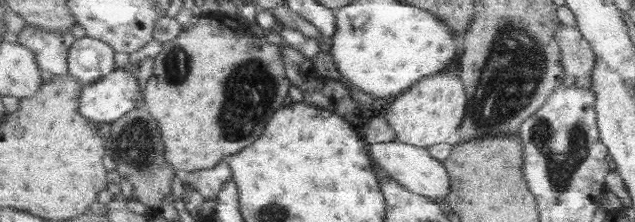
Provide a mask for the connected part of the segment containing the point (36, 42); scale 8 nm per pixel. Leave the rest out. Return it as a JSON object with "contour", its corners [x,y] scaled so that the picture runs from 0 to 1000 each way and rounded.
{"contour":[[[41,108],[28,149],[27,189],[55,239],[65,315],[102,342],[110,333],[107,243],[120,180],[109,135],[74,144],[60,117]]]}

